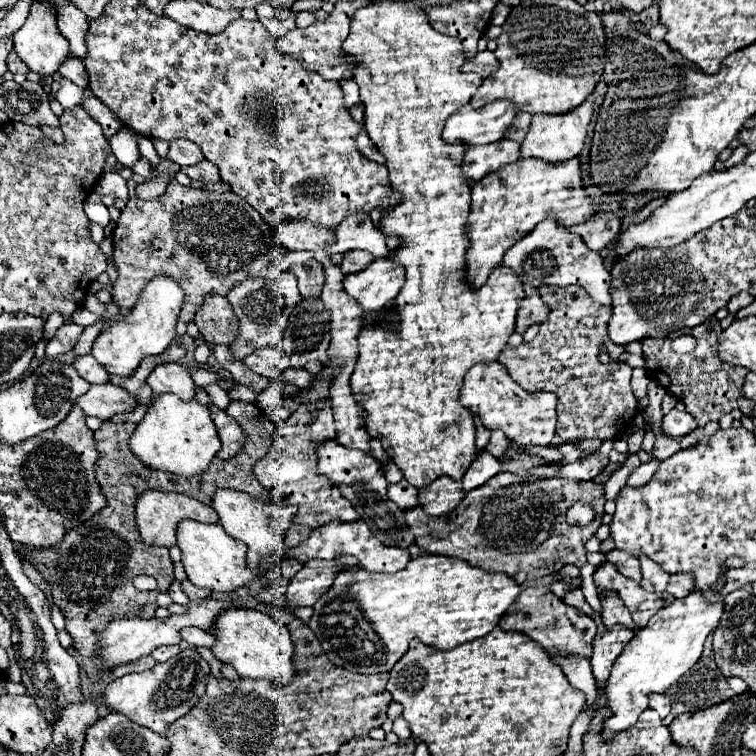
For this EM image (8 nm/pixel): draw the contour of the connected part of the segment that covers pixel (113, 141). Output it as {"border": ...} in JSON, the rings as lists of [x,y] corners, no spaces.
{"border":[[[126,126],[118,134],[114,134],[110,138],[110,146],[112,146],[112,154],[116,156],[116,160],[120,164],[124,164],[124,166],[132,166],[140,156],[134,132],[130,128],[126,128]]]}

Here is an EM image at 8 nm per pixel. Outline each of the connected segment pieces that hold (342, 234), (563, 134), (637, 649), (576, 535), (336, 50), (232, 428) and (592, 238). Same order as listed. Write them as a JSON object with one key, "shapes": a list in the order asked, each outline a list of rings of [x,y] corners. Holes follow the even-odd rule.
{"shapes":[[[[362,214],[348,216],[336,228],[336,236],[336,244],[328,246],[332,254],[344,254],[348,250],[366,250],[374,258],[388,258],[402,244],[398,236],[384,236],[384,232],[372,224],[370,216]]],[[[590,96],[582,106],[574,108],[574,112],[568,112],[562,116],[542,116],[542,114],[532,116],[530,130],[520,144],[520,158],[540,158],[550,164],[576,158],[584,148],[586,130],[588,130],[592,112],[594,108],[592,108],[592,96]]],[[[690,592],[686,598],[674,600],[674,604],[658,610],[646,628],[636,630],[634,638],[628,642],[612,668],[610,680],[606,682],[606,696],[600,694],[598,700],[598,708],[610,706],[614,714],[606,720],[602,738],[612,738],[618,734],[618,730],[632,728],[648,706],[648,694],[666,692],[684,672],[688,672],[698,662],[704,640],[718,628],[722,612],[722,600],[710,602],[702,592]]],[[[500,472],[482,484],[482,488],[468,492],[466,500],[462,500],[450,516],[434,518],[424,526],[410,524],[410,530],[416,536],[416,544],[426,548],[430,554],[456,556],[466,560],[470,566],[486,572],[502,572],[522,584],[526,580],[554,574],[566,564],[584,566],[584,542],[600,528],[604,502],[604,484],[594,480],[570,486],[570,482],[562,478],[538,482],[538,478]],[[578,500],[596,510],[596,520],[586,528],[570,526],[564,520],[570,504]]],[[[336,2],[334,12],[326,18],[326,22],[316,22],[308,28],[302,30],[292,30],[286,36],[282,36],[276,46],[282,54],[292,56],[294,60],[298,60],[306,70],[318,72],[322,78],[326,80],[336,80],[340,82],[342,78],[352,78],[352,68],[354,68],[354,58],[344,56],[342,52],[342,42],[346,40],[348,32],[350,32],[350,22],[352,16],[356,12],[356,2]]],[[[212,404],[208,406],[208,410],[210,410],[210,416],[212,416],[214,424],[216,424],[220,442],[222,442],[222,448],[220,448],[220,452],[216,456],[222,458],[222,460],[228,460],[244,446],[244,434],[240,430],[238,422],[234,418],[230,418],[224,410],[220,410],[220,408],[212,406]]],[[[606,214],[602,218],[590,218],[588,222],[572,226],[570,232],[578,234],[590,250],[602,252],[620,232],[620,218],[616,214]]]]}

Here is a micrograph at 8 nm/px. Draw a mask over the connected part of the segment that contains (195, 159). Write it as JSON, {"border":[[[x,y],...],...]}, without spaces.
{"border":[[[174,140],[174,142],[170,142],[170,150],[168,150],[166,158],[174,160],[180,166],[194,166],[194,164],[204,160],[202,150],[190,140]]]}

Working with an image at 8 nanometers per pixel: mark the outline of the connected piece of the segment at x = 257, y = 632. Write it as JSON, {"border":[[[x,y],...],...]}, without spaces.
{"border":[[[228,608],[218,614],[212,634],[216,636],[216,642],[214,642],[214,648],[210,648],[210,650],[222,664],[232,664],[236,668],[238,676],[242,676],[242,678],[270,678],[270,680],[280,682],[282,686],[292,682],[296,670],[292,664],[294,644],[290,640],[290,632],[284,626],[274,624],[274,620],[270,620],[268,614],[254,610],[254,608]]]}

